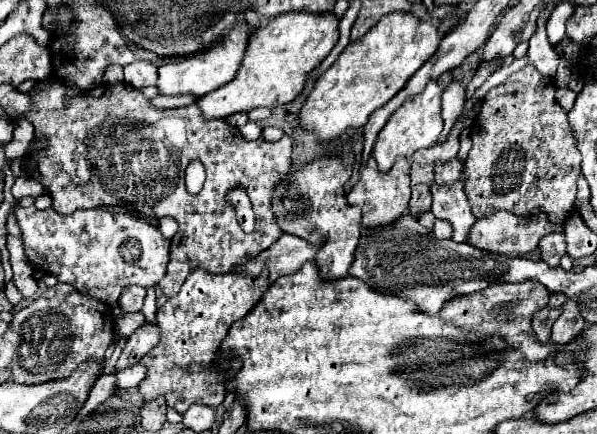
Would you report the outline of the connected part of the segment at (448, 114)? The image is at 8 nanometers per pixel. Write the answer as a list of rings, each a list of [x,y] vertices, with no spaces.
[[[453,79],[449,83],[449,87],[443,91],[443,97],[441,97],[441,107],[443,107],[443,122],[444,127],[438,142],[443,143],[447,140],[453,123],[457,121],[457,117],[463,113],[465,109],[465,99],[467,95],[467,87],[463,85],[461,79]]]

